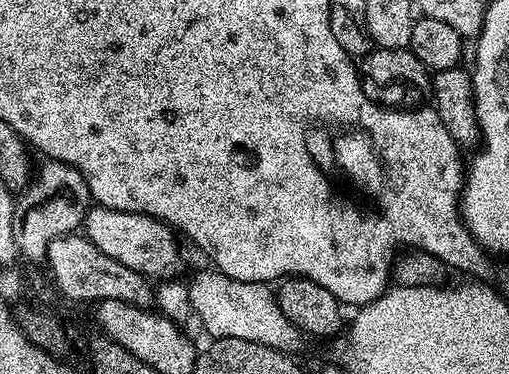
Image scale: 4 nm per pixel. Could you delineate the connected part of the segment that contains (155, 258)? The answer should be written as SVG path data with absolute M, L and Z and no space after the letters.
M94 205L86 213L84 234L105 255L120 261L120 265L128 265L128 269L136 269L144 276L170 277L178 267L179 236L169 223L153 215L138 215L135 211L117 211Z

